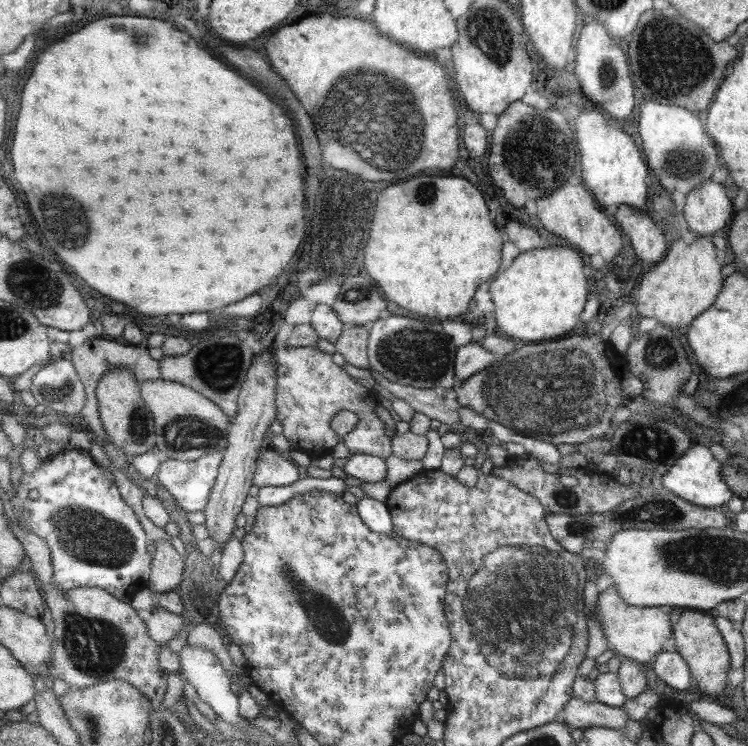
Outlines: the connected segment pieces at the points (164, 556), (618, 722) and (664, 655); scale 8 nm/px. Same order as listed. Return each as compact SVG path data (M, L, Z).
M170 540L154 541L155 562L152 563L150 587L152 592L168 592L180 584L184 572L184 558Z
M574 696L564 707L560 721L570 724L572 728L600 727L624 730L628 719L630 716L623 707L610 707L598 701L586 702Z
M676 650L660 652L653 664L654 674L668 686L678 690L686 690L692 682L690 671L684 659Z

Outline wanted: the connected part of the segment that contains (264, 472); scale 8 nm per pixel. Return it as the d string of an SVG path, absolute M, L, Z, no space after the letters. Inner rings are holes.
M265 450L260 455L259 470L256 471L256 486L288 486L302 478L302 472L290 462L290 458L282 458L276 450Z

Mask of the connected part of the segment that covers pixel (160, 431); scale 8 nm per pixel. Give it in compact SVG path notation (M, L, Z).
M168 380L139 383L142 398L156 416L157 447L170 460L198 460L201 456L226 451L231 418L214 402L187 385Z

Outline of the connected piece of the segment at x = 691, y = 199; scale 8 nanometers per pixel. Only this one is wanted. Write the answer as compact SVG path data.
M704 182L687 194L683 215L696 238L714 236L732 218L732 202L718 182Z

